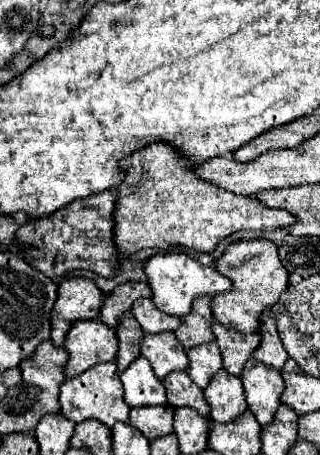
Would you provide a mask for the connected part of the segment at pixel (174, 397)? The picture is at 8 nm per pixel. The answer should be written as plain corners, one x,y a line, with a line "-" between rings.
171,372
163,380
163,386
167,390
167,400
171,406
175,406
175,408
189,406
189,408
195,408
205,418
211,416
203,390
197,384
193,384
193,380
189,378
187,372

